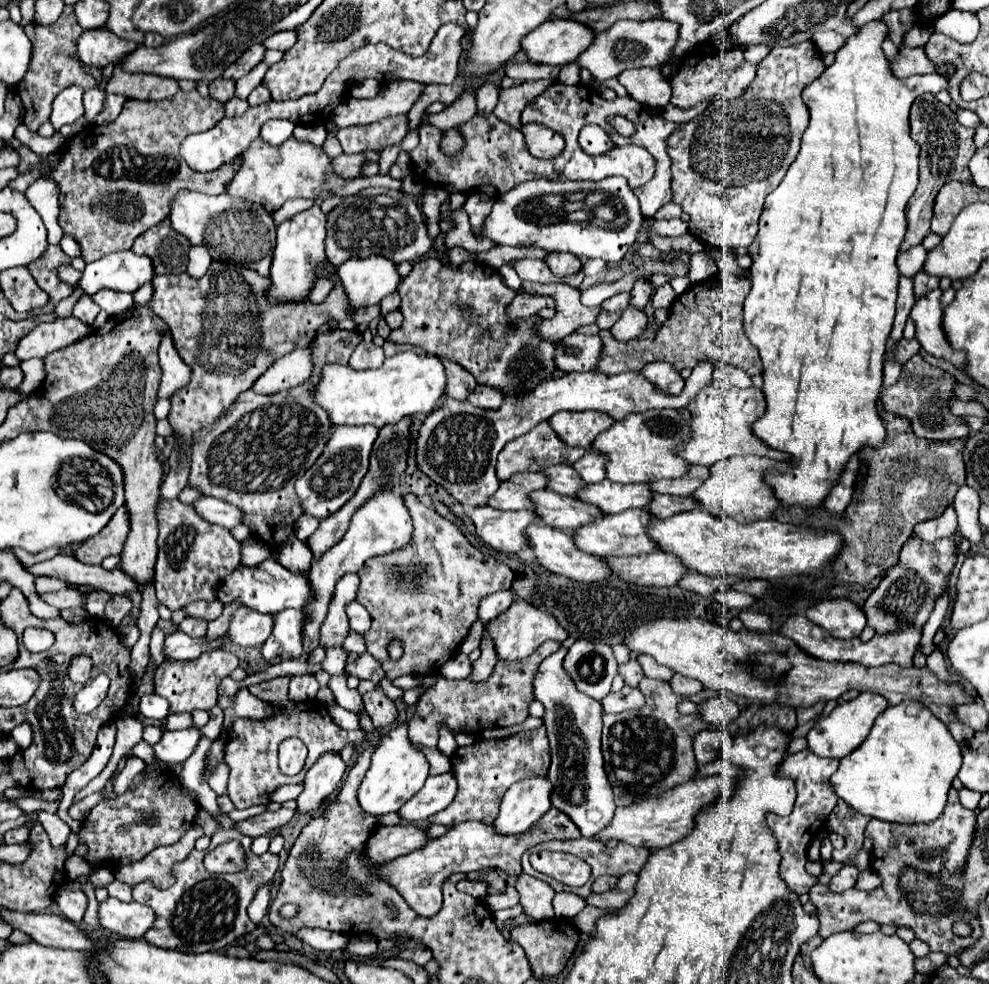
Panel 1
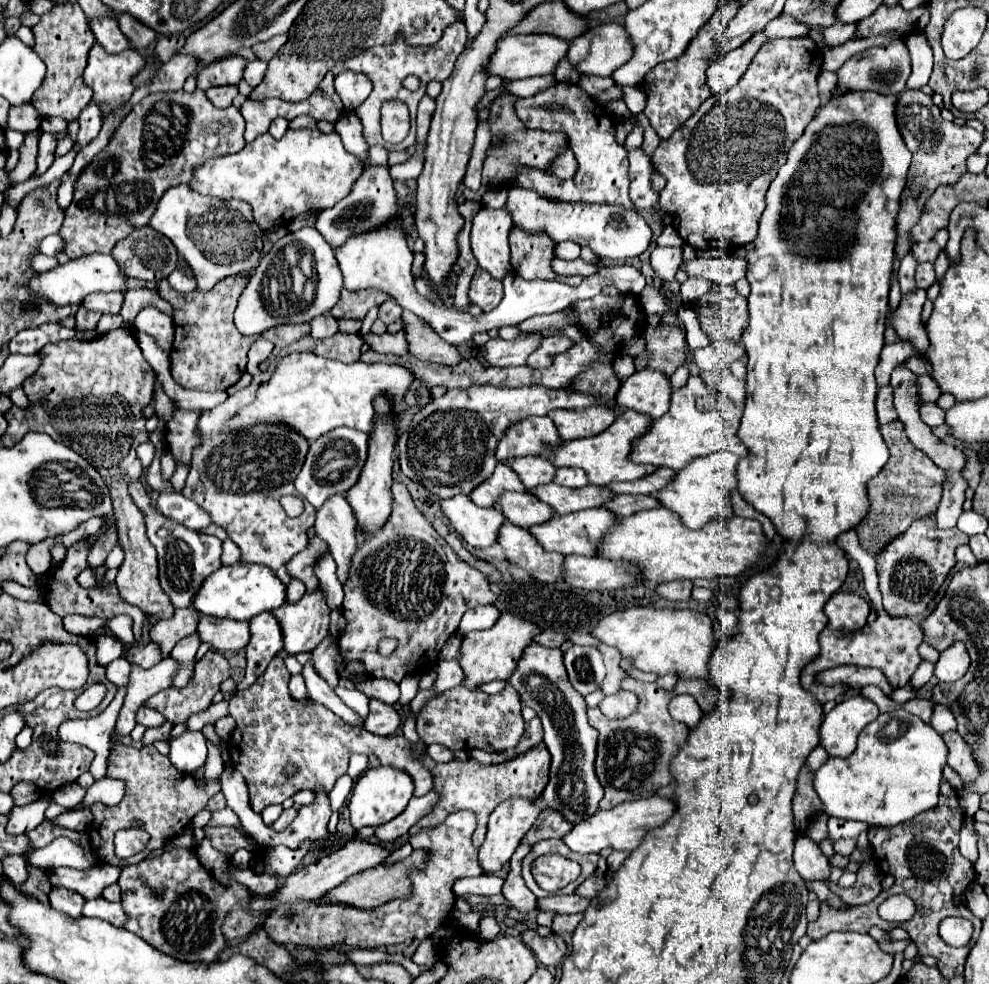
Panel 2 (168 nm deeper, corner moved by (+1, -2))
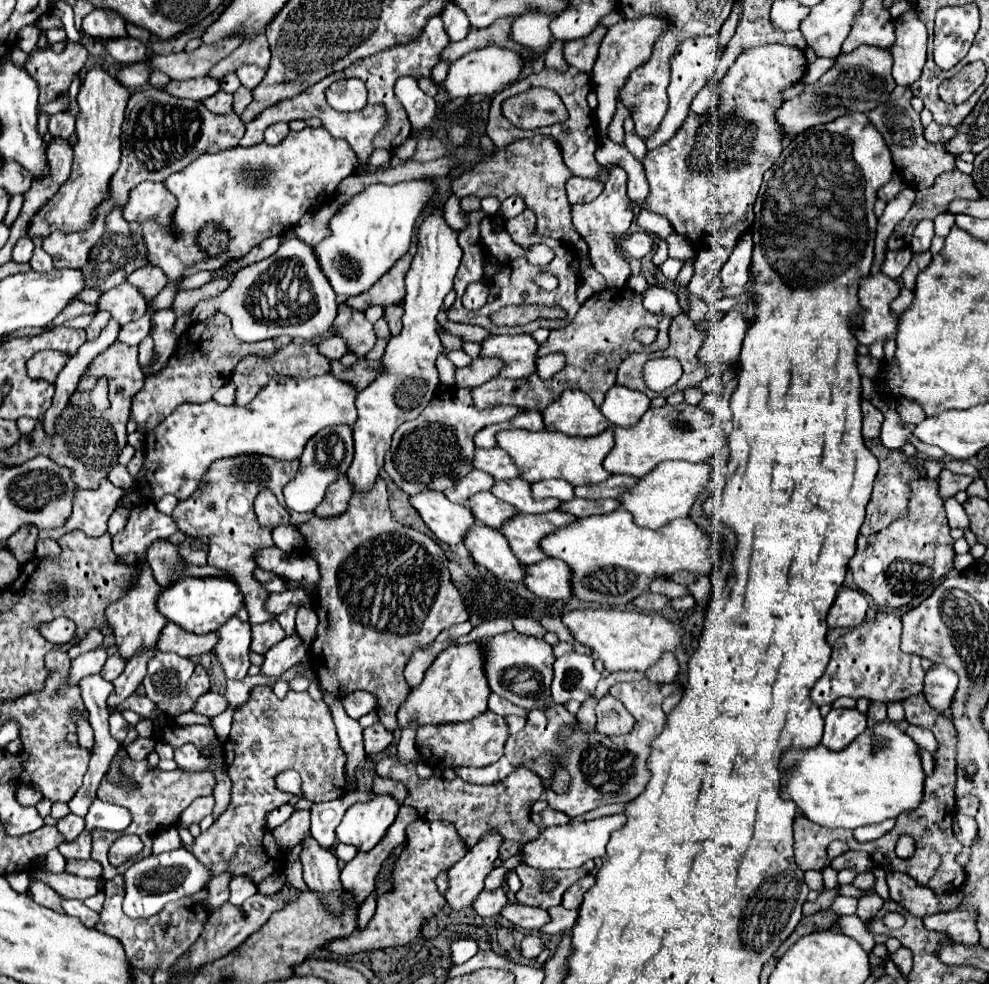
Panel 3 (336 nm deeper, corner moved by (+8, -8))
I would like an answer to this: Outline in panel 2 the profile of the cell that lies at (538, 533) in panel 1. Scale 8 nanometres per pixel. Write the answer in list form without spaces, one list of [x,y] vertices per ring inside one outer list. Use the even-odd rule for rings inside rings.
[[[504,522],[498,542],[504,546],[506,558],[512,564],[524,568],[540,582],[556,582],[560,574],[564,574],[564,570],[560,570],[560,566],[564,566],[564,556],[544,550],[526,528]]]

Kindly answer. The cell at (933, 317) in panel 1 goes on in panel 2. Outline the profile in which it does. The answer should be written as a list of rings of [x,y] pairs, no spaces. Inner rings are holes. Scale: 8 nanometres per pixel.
[[[914,290],[908,296],[902,296],[898,312],[890,314],[890,324],[894,326],[896,334],[910,342],[912,348],[920,354],[928,350],[928,334],[924,332],[922,322],[922,302],[926,302],[926,290]]]

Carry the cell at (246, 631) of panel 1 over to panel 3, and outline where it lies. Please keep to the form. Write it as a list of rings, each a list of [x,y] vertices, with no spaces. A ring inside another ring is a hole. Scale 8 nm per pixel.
[[[165,624],[165,628],[161,630],[161,636],[157,640],[157,650],[159,652],[175,652],[183,658],[191,658],[191,656],[199,656],[205,652],[211,652],[213,646],[217,644],[217,636],[215,634],[191,634],[191,632],[183,632],[177,624]]]

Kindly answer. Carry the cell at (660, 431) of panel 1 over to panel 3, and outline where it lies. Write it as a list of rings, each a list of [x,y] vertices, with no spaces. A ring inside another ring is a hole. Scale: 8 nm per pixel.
[[[513,428],[497,432],[497,446],[513,458],[513,464],[517,464],[521,478],[531,484],[547,478],[561,478],[573,486],[585,486],[609,478],[609,472],[601,466],[601,462],[613,448],[613,430],[607,428],[595,438],[579,438],[579,436],[565,436],[563,432],[549,432],[549,430],[529,432]]]

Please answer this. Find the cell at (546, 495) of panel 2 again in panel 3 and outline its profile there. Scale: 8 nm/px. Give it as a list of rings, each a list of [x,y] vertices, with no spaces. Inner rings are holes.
[[[521,478],[495,480],[491,492],[493,492],[493,496],[497,496],[499,500],[511,504],[517,512],[523,512],[523,514],[543,514],[543,512],[551,512],[551,510],[557,510],[559,504],[561,504],[559,500],[553,500],[553,498],[533,500],[529,482],[525,482],[525,480],[521,480]]]

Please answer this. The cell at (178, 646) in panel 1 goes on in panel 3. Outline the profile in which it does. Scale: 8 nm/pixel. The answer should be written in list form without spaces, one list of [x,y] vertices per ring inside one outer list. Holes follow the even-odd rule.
[[[113,654],[113,656],[107,658],[107,662],[105,662],[103,670],[101,670],[101,676],[103,676],[105,680],[113,682],[113,680],[123,672],[123,668],[125,668],[125,660],[123,660],[119,654]]]

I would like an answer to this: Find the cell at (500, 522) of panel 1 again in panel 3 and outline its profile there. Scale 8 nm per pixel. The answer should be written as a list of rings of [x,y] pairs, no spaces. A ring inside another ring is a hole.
[[[417,492],[409,496],[409,502],[427,524],[427,528],[437,536],[437,540],[449,546],[461,544],[465,530],[475,524],[471,510],[463,504],[445,500],[443,492]]]

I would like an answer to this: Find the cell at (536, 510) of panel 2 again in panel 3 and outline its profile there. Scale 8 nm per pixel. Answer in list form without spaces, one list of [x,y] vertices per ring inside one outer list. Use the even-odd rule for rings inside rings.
[[[477,492],[477,496],[471,496],[467,502],[469,510],[473,512],[475,520],[491,526],[491,528],[501,528],[501,524],[505,520],[509,520],[513,514],[517,514],[517,510],[513,510],[509,504],[503,504],[501,500],[497,500],[491,492]]]

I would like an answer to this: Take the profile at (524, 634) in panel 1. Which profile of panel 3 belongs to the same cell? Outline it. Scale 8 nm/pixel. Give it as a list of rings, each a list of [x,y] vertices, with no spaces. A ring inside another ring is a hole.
[[[477,642],[463,644],[463,646],[451,646],[445,652],[441,652],[435,664],[431,664],[429,670],[425,672],[423,682],[409,692],[407,700],[397,710],[399,728],[407,728],[411,722],[417,722],[419,726],[467,722],[479,716],[481,712],[485,712],[487,698],[491,692],[485,680],[483,662],[485,662],[483,650],[481,650],[481,644]]]

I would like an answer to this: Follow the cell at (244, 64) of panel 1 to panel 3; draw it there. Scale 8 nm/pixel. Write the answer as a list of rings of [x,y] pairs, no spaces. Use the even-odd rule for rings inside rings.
[[[209,76],[193,78],[193,80],[181,80],[181,82],[171,80],[163,90],[169,92],[171,96],[177,96],[177,98],[189,98],[189,100],[203,102],[205,98],[213,96],[219,90],[219,80],[213,80]]]

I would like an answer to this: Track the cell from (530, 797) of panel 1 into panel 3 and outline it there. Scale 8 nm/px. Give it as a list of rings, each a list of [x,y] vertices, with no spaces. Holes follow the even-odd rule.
[[[489,832],[449,870],[449,888],[443,898],[451,910],[459,912],[473,904],[477,892],[483,890],[485,876],[493,870],[493,862],[499,856],[501,842],[503,840],[497,832]]]

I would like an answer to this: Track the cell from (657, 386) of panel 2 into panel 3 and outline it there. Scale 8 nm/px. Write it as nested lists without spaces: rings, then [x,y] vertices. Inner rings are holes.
[[[613,386],[605,396],[601,412],[611,424],[629,428],[637,424],[637,420],[645,414],[649,402],[651,400],[637,390],[629,390],[625,386]]]

